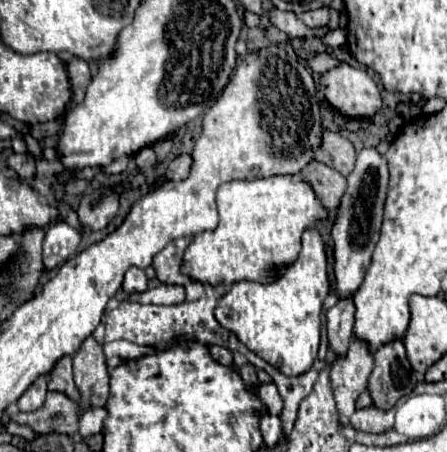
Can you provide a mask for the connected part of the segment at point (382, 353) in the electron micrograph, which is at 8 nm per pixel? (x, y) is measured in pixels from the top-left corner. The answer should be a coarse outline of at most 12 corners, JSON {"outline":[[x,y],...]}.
{"outline":[[400,338],[376,350],[368,392],[392,408],[416,372]]}

